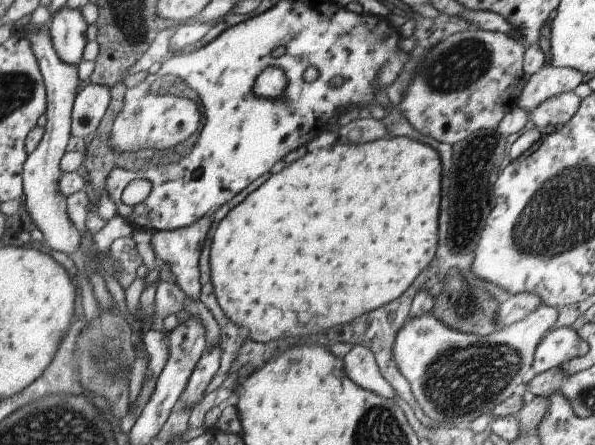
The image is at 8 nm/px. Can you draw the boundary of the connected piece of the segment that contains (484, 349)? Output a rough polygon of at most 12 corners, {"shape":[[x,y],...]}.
{"shape":[[555,306],[480,336],[408,318],[393,359],[431,421],[469,427],[532,375]]}

